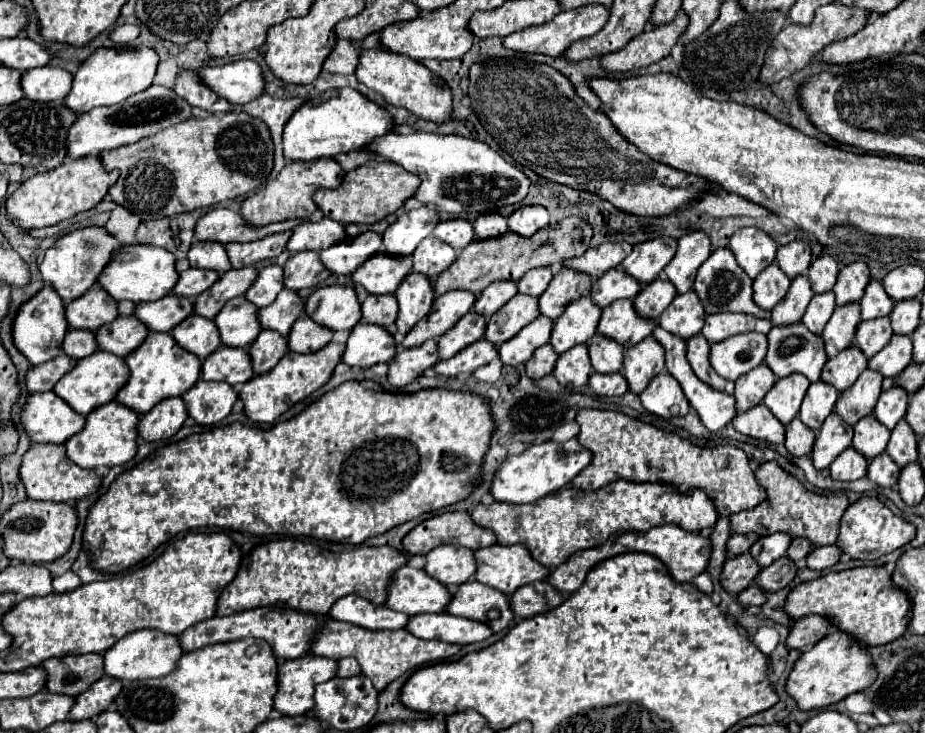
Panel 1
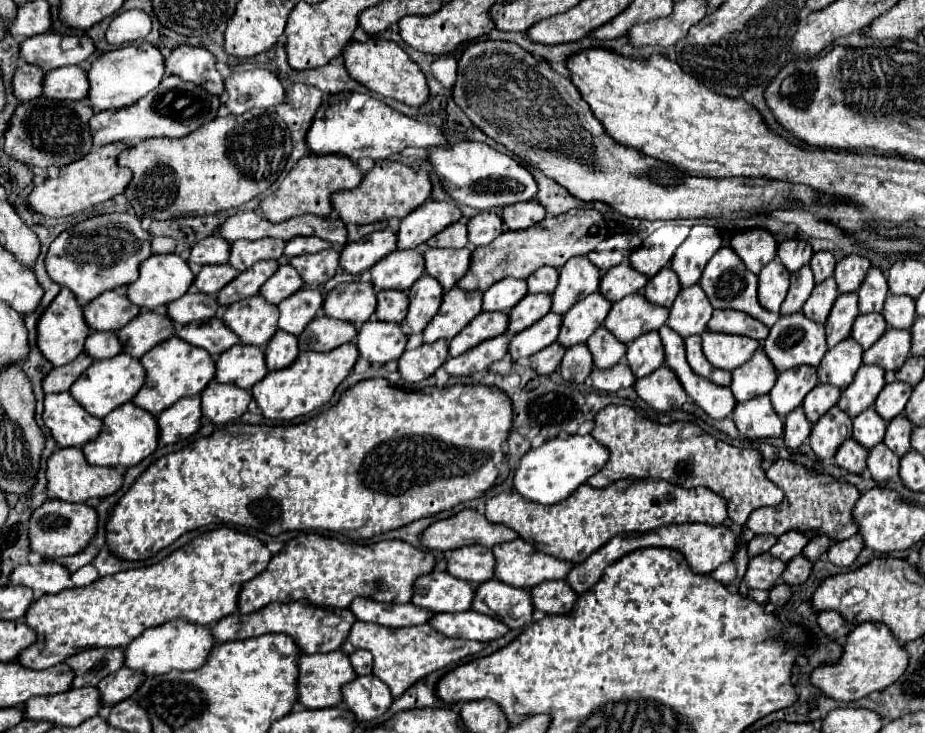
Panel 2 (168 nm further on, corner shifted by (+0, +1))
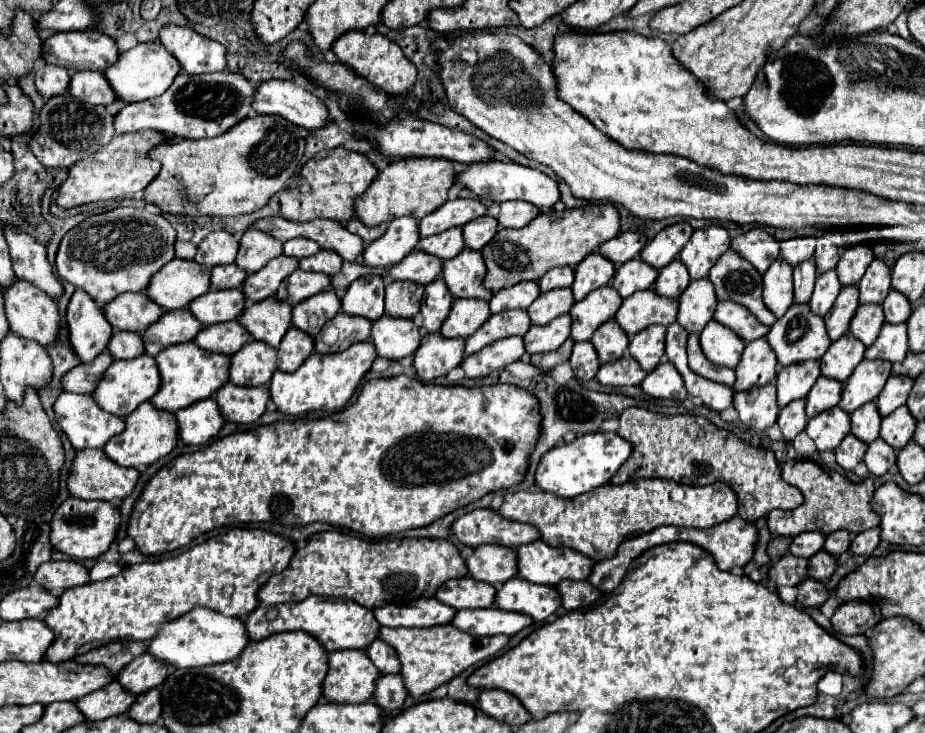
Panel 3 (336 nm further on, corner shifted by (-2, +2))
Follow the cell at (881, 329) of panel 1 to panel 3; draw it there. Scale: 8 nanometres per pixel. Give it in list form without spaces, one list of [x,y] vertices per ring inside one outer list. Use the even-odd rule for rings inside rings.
[[[860,305],[854,319],[850,321],[850,333],[858,337],[866,347],[870,347],[876,341],[882,325],[884,325],[882,305]]]

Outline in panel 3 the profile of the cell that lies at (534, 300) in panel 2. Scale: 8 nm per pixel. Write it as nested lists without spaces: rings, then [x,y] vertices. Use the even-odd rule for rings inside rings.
[[[554,289],[536,297],[536,301],[526,309],[532,325],[546,325],[552,319],[564,315],[574,305],[570,289]]]

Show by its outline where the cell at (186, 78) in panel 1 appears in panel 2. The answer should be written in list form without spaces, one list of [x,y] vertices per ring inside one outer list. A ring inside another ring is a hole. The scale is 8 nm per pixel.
[[[176,46],[166,58],[166,68],[186,82],[198,82],[210,94],[221,96],[224,79],[216,68],[216,56],[206,48]]]

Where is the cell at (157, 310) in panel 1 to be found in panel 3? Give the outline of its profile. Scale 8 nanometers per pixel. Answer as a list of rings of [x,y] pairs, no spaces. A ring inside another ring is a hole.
[[[228,289],[228,291],[208,291],[196,301],[188,305],[188,311],[202,323],[202,325],[214,325],[236,319],[244,309],[244,295],[240,289]]]

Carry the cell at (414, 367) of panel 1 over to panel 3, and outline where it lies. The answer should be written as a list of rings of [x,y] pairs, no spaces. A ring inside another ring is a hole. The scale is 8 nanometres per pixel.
[[[438,333],[430,335],[414,353],[414,367],[420,381],[432,381],[460,365],[464,357],[464,339],[446,339]]]

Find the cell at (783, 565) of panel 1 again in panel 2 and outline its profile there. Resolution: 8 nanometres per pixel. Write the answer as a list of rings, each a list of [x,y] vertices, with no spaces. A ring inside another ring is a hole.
[[[796,556],[788,562],[786,566],[786,574],[782,574],[784,582],[790,584],[790,586],[798,586],[798,584],[804,584],[812,572],[812,562],[806,558],[806,556]]]

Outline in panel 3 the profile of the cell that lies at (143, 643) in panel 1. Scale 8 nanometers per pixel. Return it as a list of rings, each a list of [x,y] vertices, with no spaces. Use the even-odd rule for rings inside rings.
[[[196,607],[192,609],[192,613],[186,613],[184,617],[178,617],[176,621],[168,621],[168,625],[164,625],[164,629],[160,629],[156,637],[152,637],[146,653],[150,653],[158,661],[172,665],[176,669],[188,669],[188,667],[232,661],[242,653],[246,643],[248,643],[248,635],[246,635],[242,619],[226,617],[212,609]]]

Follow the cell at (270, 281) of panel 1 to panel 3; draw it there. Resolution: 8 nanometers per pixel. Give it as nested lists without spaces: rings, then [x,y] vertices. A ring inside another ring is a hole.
[[[296,269],[292,275],[286,277],[286,301],[290,305],[296,305],[296,303],[324,291],[328,285],[330,285],[328,275]]]

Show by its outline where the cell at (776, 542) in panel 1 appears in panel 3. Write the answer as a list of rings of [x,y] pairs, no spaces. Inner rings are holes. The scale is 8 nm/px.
[[[800,533],[800,537],[792,539],[792,545],[788,547],[788,551],[796,557],[812,557],[814,553],[818,553],[824,545],[824,535],[822,533]]]

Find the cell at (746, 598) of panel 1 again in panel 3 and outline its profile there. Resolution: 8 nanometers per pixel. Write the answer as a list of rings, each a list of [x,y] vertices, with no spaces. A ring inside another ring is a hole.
[[[804,579],[798,585],[798,603],[804,607],[820,607],[828,599],[828,591],[824,589],[824,583],[814,579]]]

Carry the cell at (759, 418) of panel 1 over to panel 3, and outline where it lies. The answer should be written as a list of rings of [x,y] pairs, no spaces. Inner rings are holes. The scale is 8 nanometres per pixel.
[[[754,387],[744,393],[734,393],[734,407],[742,425],[754,431],[766,431],[776,423],[778,405],[776,405],[776,387]]]

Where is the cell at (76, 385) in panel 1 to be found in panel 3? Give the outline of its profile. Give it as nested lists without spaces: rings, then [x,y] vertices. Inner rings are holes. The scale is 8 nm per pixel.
[[[146,353],[134,359],[126,359],[126,361],[114,361],[104,377],[98,381],[96,389],[92,391],[92,397],[96,397],[96,403],[100,405],[100,409],[104,409],[106,413],[112,413],[116,417],[126,417],[128,413],[132,413],[140,403],[148,401],[160,387],[160,377],[158,377],[158,367],[156,361],[152,357],[148,357]]]

